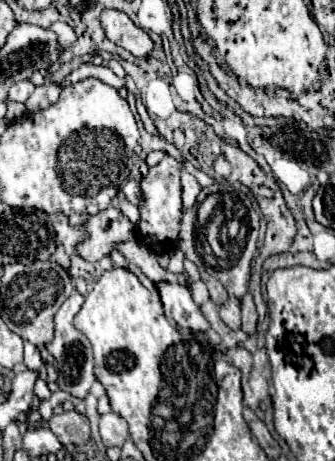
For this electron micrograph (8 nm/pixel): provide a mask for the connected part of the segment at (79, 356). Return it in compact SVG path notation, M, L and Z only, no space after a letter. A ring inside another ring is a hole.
M74 292L56 312L54 324L56 324L56 332L54 332L54 340L46 346L46 350L50 352L50 356L54 356L56 360L56 368L58 368L58 388L64 390L66 394L74 396L74 398L86 398L90 392L90 386L94 384L96 376L94 376L94 368L92 368L92 348L88 338L78 332L74 328L74 316L78 314L80 306L84 304L84 296L80 296L78 292Z

